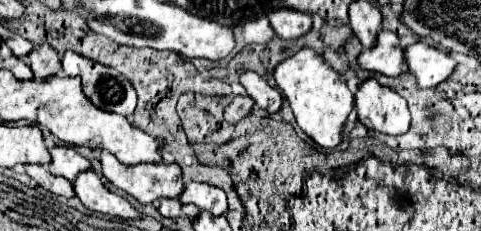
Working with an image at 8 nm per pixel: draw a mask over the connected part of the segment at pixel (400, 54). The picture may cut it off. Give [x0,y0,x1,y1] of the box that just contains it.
[358,30,406,76]

